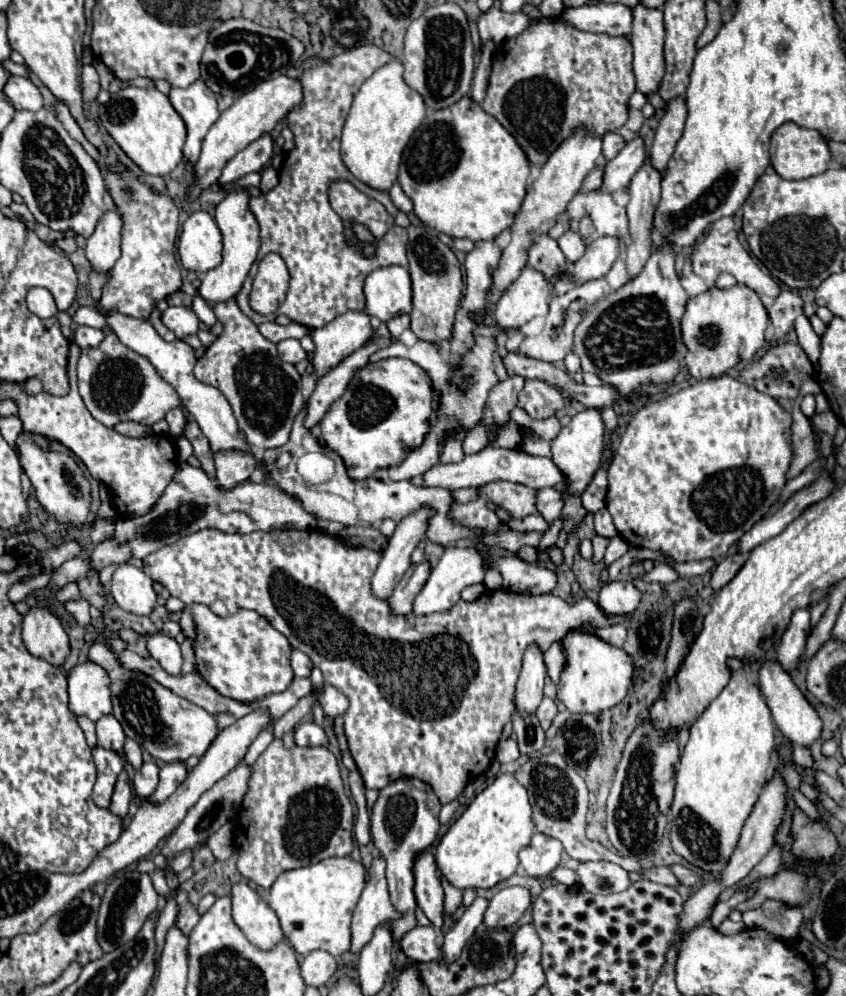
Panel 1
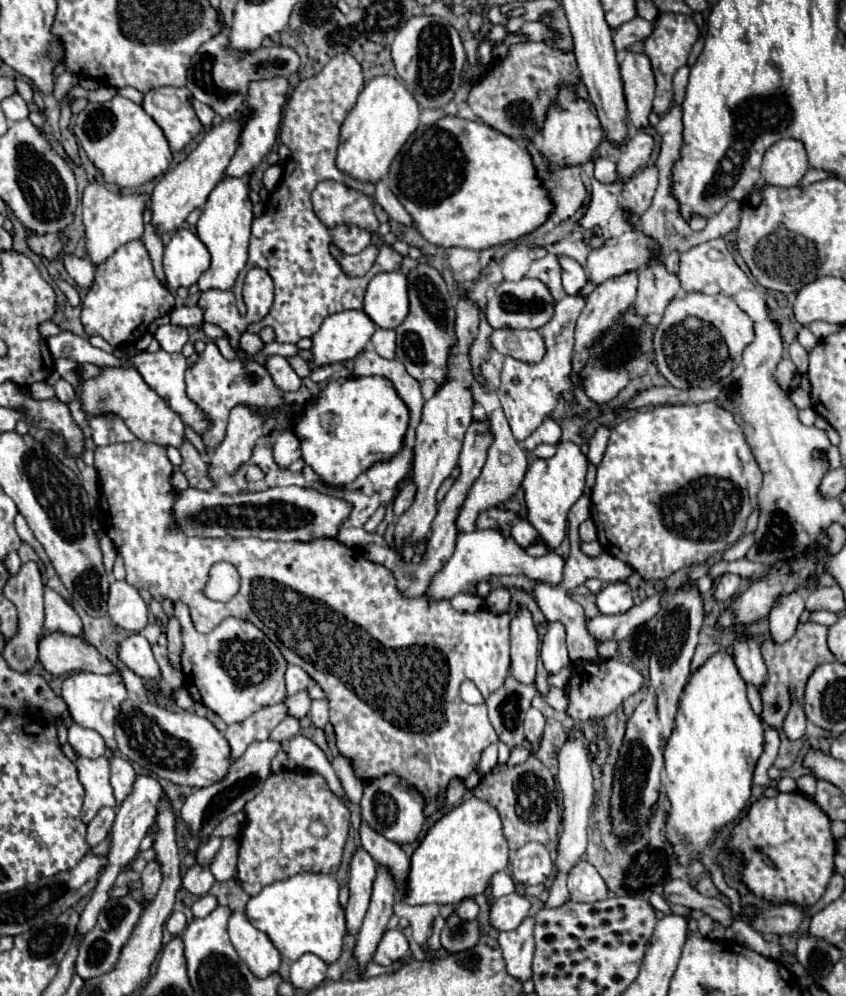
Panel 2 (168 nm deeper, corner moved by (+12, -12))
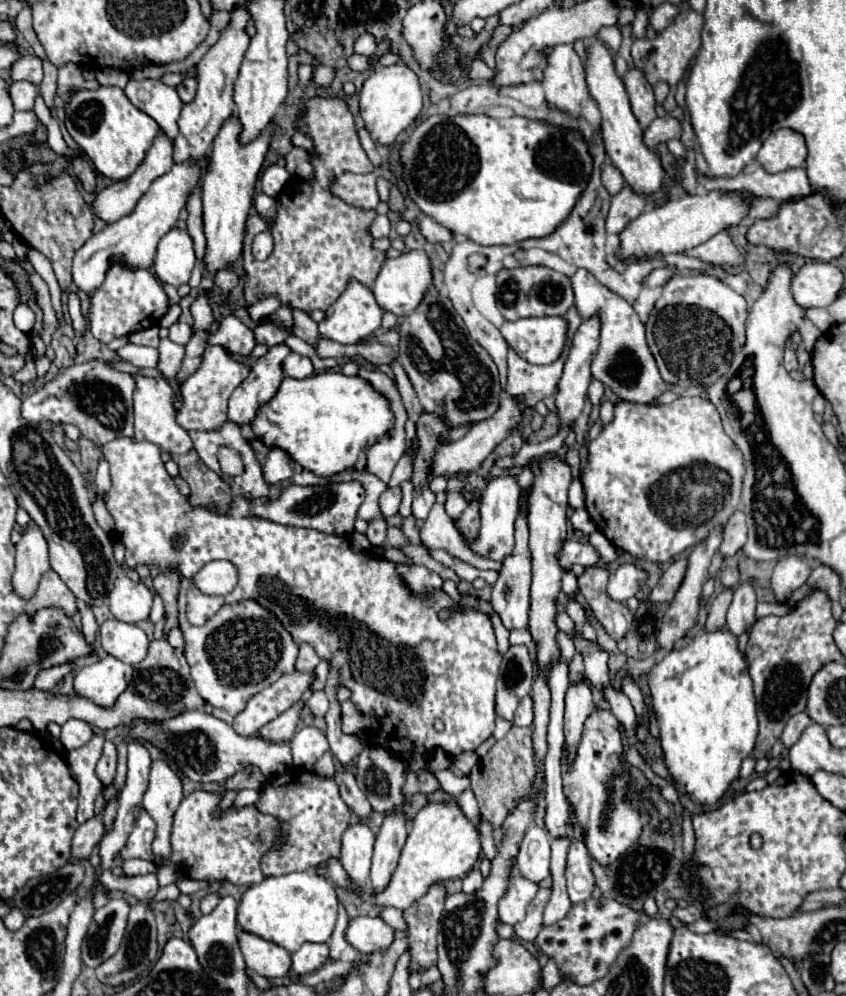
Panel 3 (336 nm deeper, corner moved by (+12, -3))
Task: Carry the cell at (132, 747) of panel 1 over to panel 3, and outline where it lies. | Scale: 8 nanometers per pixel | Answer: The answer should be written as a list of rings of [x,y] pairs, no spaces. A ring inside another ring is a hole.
[[[109,655],[93,665],[79,669],[75,673],[73,687],[79,697],[87,697],[97,707],[113,709],[117,697],[127,689],[131,675],[133,667]]]

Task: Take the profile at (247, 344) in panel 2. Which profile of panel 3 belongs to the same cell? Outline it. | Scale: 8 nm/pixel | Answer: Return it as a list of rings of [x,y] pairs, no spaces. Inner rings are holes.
[[[233,315],[223,319],[221,325],[219,325],[219,331],[215,335],[209,335],[207,341],[211,345],[229,347],[231,351],[235,351],[239,355],[249,355],[255,347],[253,331]]]

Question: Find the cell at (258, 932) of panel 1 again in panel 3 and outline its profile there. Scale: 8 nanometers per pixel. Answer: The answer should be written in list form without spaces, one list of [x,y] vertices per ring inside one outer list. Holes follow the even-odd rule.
[[[239,929],[239,947],[243,951],[247,967],[267,979],[285,977],[291,967],[289,951],[249,931]]]

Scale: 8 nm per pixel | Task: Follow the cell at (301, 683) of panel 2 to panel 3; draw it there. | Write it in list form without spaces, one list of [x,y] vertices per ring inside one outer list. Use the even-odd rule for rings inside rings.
[[[301,645],[299,647],[299,657],[297,657],[295,669],[301,671],[301,673],[309,673],[309,671],[313,671],[319,665],[319,661],[321,659],[317,657],[317,653],[309,645]]]

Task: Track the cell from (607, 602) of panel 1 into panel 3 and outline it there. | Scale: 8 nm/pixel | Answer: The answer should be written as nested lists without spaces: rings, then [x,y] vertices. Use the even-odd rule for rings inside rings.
[[[631,563],[627,565],[621,565],[615,573],[611,573],[609,577],[609,583],[607,583],[607,595],[613,599],[613,601],[621,601],[625,603],[629,597],[633,597],[641,583],[647,579],[647,573]]]

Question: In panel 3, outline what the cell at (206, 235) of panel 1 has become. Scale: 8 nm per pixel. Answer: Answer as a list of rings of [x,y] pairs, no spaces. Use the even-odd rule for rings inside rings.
[[[173,227],[157,247],[155,255],[155,275],[159,281],[171,283],[179,287],[187,283],[191,277],[191,269],[195,267],[195,245],[187,229]]]

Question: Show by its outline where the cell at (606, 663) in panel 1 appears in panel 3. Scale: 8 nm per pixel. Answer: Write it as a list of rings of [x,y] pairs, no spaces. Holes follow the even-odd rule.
[[[715,631],[691,639],[685,647],[675,647],[653,665],[647,673],[647,683],[657,711],[659,737],[671,781],[697,803],[715,805],[729,791],[731,783],[739,779],[741,763],[753,753],[757,741],[755,695],[747,663],[737,649],[737,637],[729,631]]]

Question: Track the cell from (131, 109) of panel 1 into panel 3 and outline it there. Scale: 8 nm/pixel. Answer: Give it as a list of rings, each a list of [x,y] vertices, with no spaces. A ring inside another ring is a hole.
[[[99,87],[97,91],[79,91],[67,105],[65,127],[75,143],[85,151],[95,169],[111,181],[121,181],[145,159],[161,127],[141,109],[137,109],[121,87]]]

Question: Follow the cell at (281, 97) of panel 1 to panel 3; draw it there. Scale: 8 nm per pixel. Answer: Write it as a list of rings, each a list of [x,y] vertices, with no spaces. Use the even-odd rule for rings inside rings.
[[[187,159],[183,163],[175,163],[171,167],[169,173],[157,177],[153,181],[153,185],[149,187],[149,191],[139,199],[137,209],[125,217],[119,219],[117,223],[107,225],[103,231],[99,231],[97,235],[93,235],[73,257],[73,281],[81,291],[95,291],[103,279],[105,273],[111,265],[113,257],[121,257],[121,261],[125,265],[129,265],[131,269],[149,269],[153,259],[155,259],[155,251],[157,251],[157,243],[159,239],[175,227],[181,209],[185,207],[187,199],[191,197],[193,189],[201,183],[201,177],[205,175],[209,167],[209,159]]]

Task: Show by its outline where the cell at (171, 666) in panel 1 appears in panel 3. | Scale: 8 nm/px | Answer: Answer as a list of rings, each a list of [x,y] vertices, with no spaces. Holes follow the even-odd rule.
[[[117,619],[105,621],[99,629],[103,649],[129,665],[139,665],[147,657],[149,639],[145,631],[133,623],[123,623]]]

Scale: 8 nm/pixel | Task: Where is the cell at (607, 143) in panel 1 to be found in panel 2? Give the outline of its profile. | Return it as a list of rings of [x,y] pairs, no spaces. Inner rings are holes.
[[[599,156],[599,158],[595,160],[595,178],[597,178],[599,182],[603,182],[603,184],[613,184],[613,182],[617,182],[617,168],[615,168],[615,164],[613,164],[611,160]]]

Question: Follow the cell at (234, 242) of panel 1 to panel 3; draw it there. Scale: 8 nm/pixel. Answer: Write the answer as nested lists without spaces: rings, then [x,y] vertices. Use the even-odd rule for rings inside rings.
[[[231,117],[221,127],[217,139],[213,141],[213,151],[209,157],[209,171],[201,183],[201,201],[203,201],[203,229],[205,229],[205,267],[211,273],[217,273],[225,267],[231,267],[243,251],[243,233],[245,221],[249,215],[249,207],[253,205],[253,187],[263,165],[271,129],[263,131],[253,143],[241,145],[237,135],[241,131],[237,117]]]

